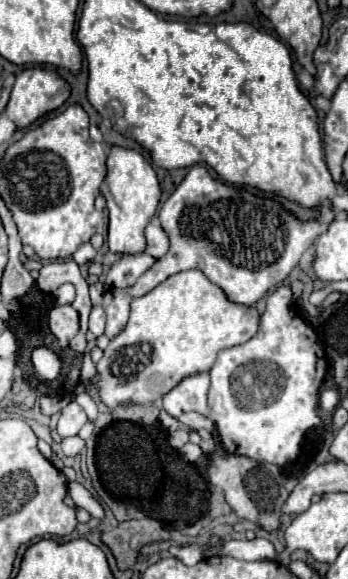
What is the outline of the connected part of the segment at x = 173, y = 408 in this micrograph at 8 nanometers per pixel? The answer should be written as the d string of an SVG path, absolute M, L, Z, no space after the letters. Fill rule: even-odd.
M207 372L189 376L179 386L175 386L169 394L163 396L163 408L175 418L189 410L195 410L195 412L207 416L209 414L207 390L209 390L209 374Z

